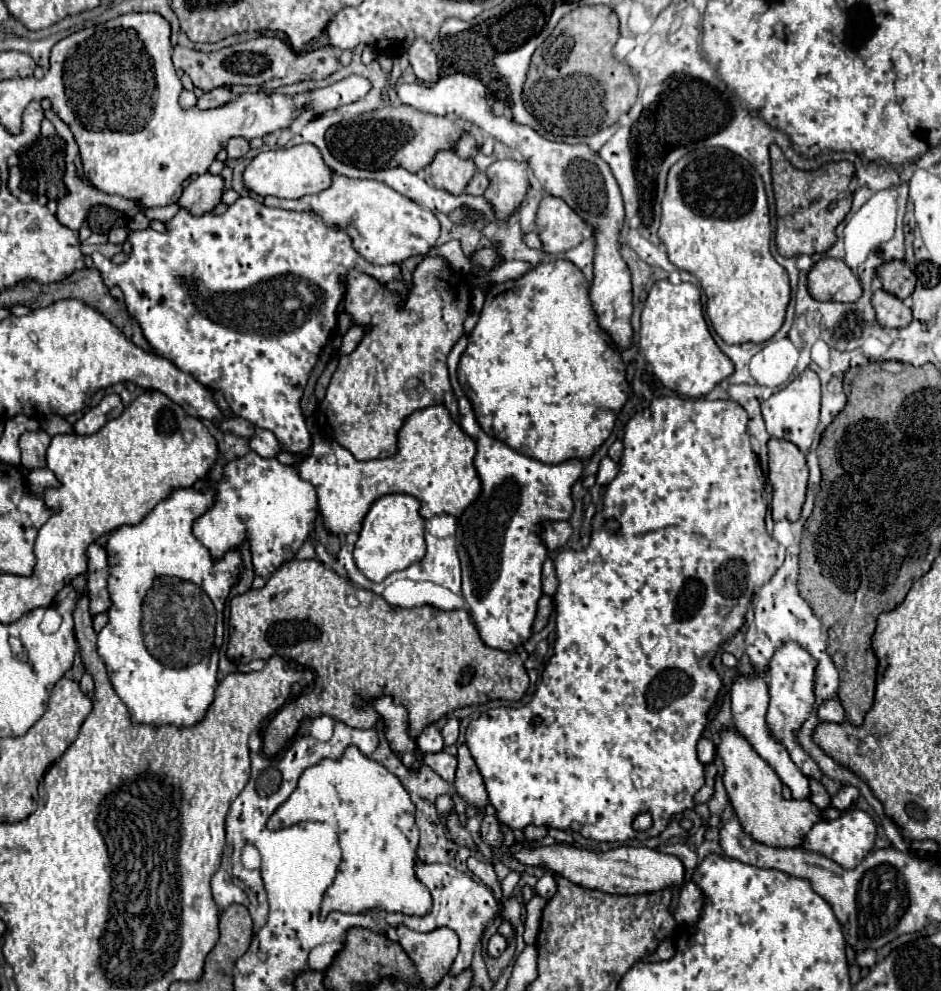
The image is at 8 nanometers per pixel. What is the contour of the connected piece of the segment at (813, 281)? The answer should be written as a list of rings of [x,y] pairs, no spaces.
[[[819,259],[809,271],[809,291],[819,301],[853,303],[861,297],[859,277],[841,259]]]

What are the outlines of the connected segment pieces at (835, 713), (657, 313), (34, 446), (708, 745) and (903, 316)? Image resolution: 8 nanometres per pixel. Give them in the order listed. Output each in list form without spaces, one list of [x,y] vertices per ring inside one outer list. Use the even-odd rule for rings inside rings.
[[[833,699],[833,703],[823,703],[819,707],[819,719],[829,721],[829,723],[843,723],[845,721],[845,711],[843,711],[839,699]]]
[[[657,281],[647,295],[640,320],[639,352],[645,357],[653,377],[665,389],[685,397],[703,397],[733,373],[733,363],[721,353],[707,329],[701,295],[695,285]]]
[[[33,431],[33,433],[23,433],[19,437],[19,447],[21,447],[21,465],[25,469],[39,469],[45,467],[45,451],[51,443],[51,437],[45,431]]]
[[[701,739],[701,741],[697,743],[697,755],[699,755],[699,761],[701,761],[703,765],[711,763],[711,761],[715,759],[715,745],[713,745],[713,741]]]
[[[883,289],[873,293],[873,309],[877,313],[879,325],[883,327],[907,327],[913,321],[911,309],[905,307],[901,299]]]

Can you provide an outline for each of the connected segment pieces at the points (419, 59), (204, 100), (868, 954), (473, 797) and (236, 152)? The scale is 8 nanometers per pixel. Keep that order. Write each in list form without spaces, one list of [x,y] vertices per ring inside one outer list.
[[[419,37],[409,47],[407,55],[419,81],[435,81],[439,77],[439,61],[435,57],[435,51],[431,49],[431,43]]]
[[[219,87],[219,89],[213,89],[213,91],[205,93],[197,101],[197,107],[199,109],[217,109],[217,107],[223,107],[223,105],[231,103],[233,99],[235,99],[235,95],[227,87]]]
[[[867,949],[856,956],[856,963],[860,968],[872,968],[877,962],[877,953],[873,949]]]
[[[459,745],[459,751],[457,751],[455,789],[467,803],[475,805],[477,809],[487,807],[487,791],[485,791],[481,773],[477,771],[477,765],[473,763],[473,757],[467,745]]]
[[[233,137],[229,143],[227,143],[227,153],[229,153],[229,159],[241,159],[247,155],[247,151],[251,149],[249,147],[249,141],[243,139],[243,137]]]

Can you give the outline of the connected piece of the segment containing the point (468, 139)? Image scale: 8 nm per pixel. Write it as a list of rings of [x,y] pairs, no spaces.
[[[465,133],[457,145],[455,145],[455,153],[463,159],[473,159],[475,153],[477,153],[477,147],[475,147],[475,141],[473,141],[473,135],[471,133]]]

